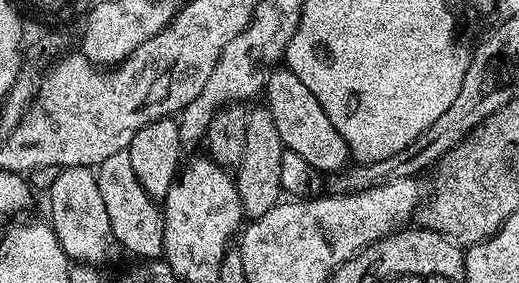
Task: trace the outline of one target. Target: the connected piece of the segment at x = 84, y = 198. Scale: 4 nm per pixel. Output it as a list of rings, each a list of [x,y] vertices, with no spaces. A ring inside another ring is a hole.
[[[62,168],[47,192],[47,198],[51,213],[49,224],[68,260],[78,264],[102,265],[117,253],[118,245],[92,168]]]

